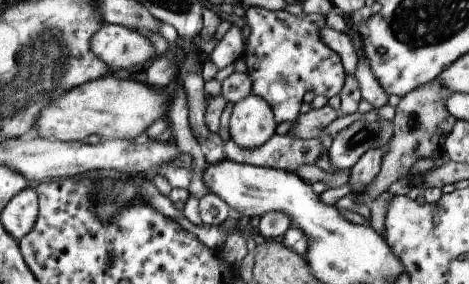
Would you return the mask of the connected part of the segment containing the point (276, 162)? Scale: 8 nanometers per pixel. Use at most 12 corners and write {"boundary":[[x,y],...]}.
{"boundary":[[273,134],[252,150],[230,139],[225,158],[295,172],[322,155],[321,138]]}

